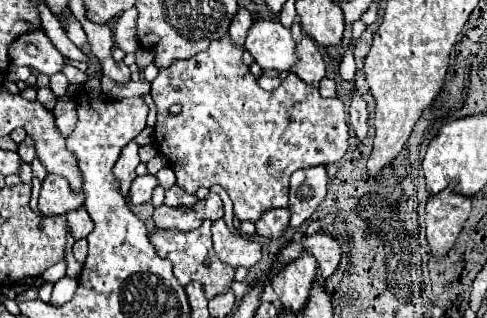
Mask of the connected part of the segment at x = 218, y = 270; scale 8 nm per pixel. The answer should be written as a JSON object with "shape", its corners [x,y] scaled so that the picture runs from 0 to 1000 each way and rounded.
{"shape":[[[423,689],[415,701],[415,714],[398,720],[398,726],[324,726],[324,720],[308,720],[308,764],[324,783],[329,808],[341,808],[353,821],[357,833],[357,865],[366,871],[366,884],[374,884],[374,896],[386,896],[386,884],[415,884],[419,909],[423,909],[423,934],[435,940],[439,928],[464,921],[472,909],[472,890],[480,877],[480,846],[456,821],[448,821],[439,777],[435,777],[435,733],[431,733],[435,695]]]}

